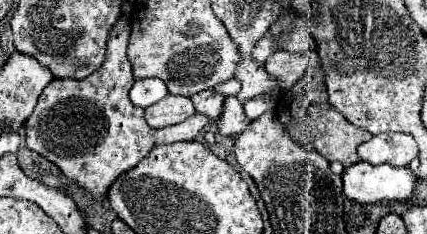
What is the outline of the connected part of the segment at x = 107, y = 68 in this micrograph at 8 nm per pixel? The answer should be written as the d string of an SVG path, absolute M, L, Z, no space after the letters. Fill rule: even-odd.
M123 16L121 24L117 24L109 34L109 48L103 66L83 80L53 78L43 88L33 114L25 122L27 148L57 164L69 180L75 180L95 198L105 196L113 180L131 170L151 152L153 146L195 140L199 130L209 124L201 114L163 130L155 130L145 122L143 108L129 102L129 90L135 82L131 62L125 56L129 34L131 24Z

